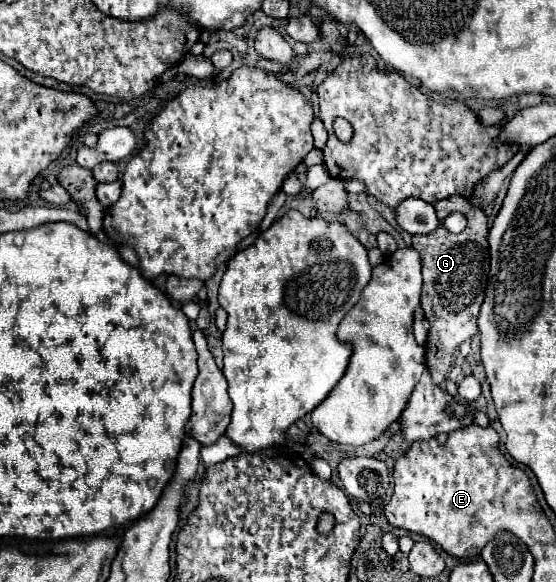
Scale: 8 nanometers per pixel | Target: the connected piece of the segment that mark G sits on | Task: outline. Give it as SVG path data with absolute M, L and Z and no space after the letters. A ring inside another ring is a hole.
M453 196L453 198L445 198L433 204L437 210L437 218L439 218L439 226L437 230L429 232L429 234L417 234L413 236L413 248L421 254L421 264L423 264L423 292L421 292L421 308L425 312L425 318L431 322L431 330L427 336L427 344L425 344L425 352L427 352L427 366L429 372L433 374L433 382L441 384L453 364L453 354L449 354L453 348L457 348L461 342L469 340L471 336L477 334L477 314L479 308L483 304L483 288L487 284L487 274L489 274L489 244L487 244L487 234L489 234L489 224L487 224L487 216L483 212L483 208L475 208L471 206L465 198L461 196ZM451 212L461 212L467 218L467 228L461 234L451 234L445 226L443 220L451 214Z

